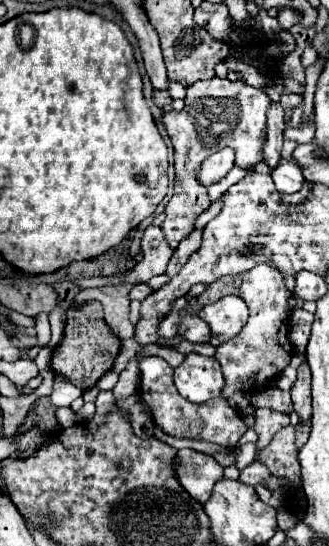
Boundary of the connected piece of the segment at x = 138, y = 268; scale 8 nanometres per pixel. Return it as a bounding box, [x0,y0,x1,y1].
[75,225,173,287]

